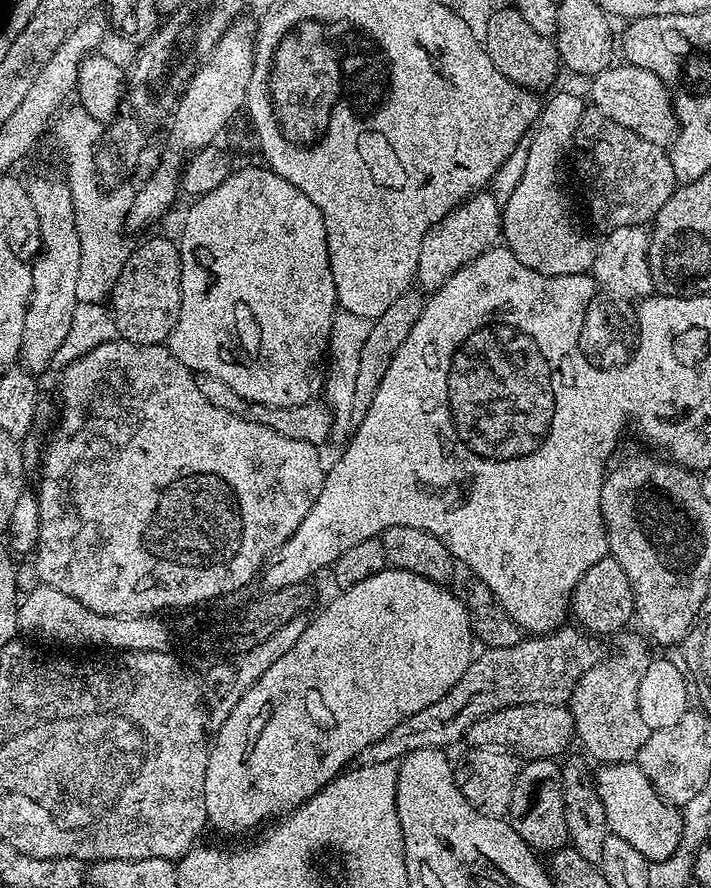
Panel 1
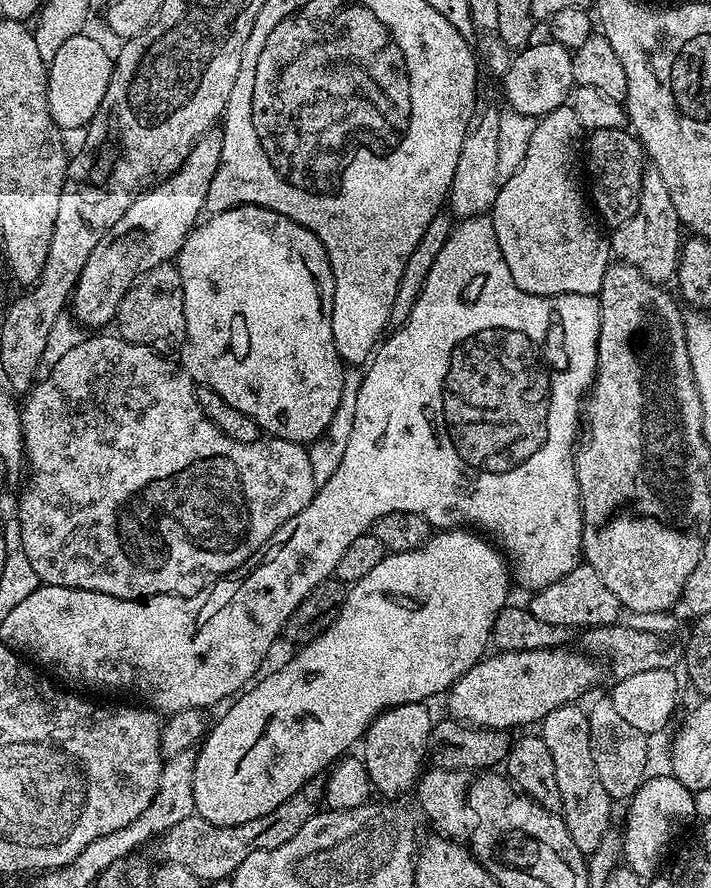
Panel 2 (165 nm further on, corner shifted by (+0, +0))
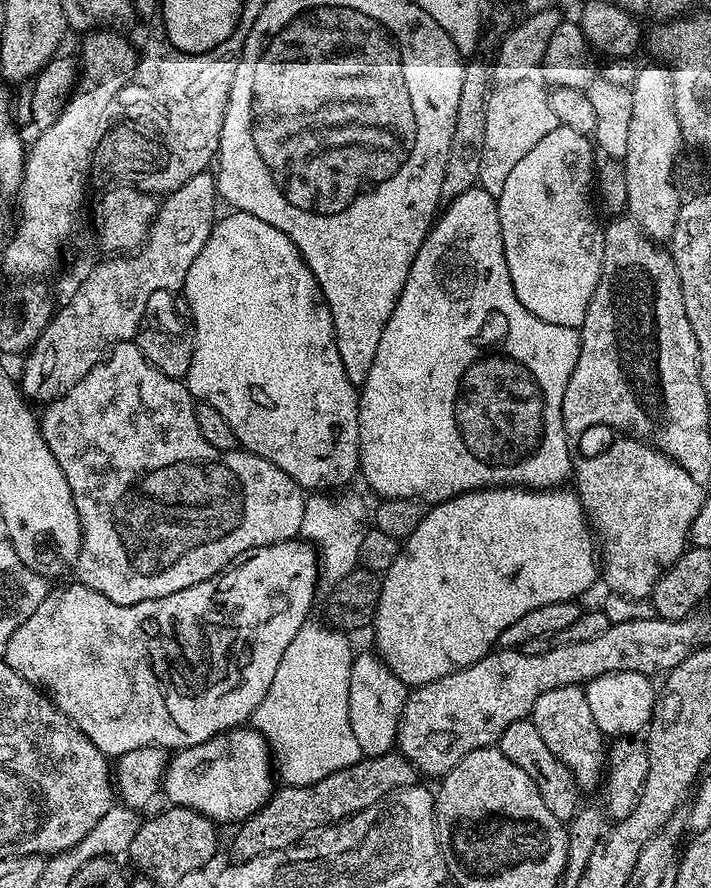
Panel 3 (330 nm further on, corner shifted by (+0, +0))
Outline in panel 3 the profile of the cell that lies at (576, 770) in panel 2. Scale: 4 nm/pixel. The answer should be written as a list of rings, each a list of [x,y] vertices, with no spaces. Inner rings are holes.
[[[579,684],[558,686],[558,690],[546,690],[532,707],[531,722],[542,734],[542,742],[550,746],[550,754],[558,758],[574,774],[574,782],[581,793],[588,794],[601,787],[606,776],[606,737],[598,730],[594,722],[594,713],[590,711],[590,702],[586,702],[584,688]]]

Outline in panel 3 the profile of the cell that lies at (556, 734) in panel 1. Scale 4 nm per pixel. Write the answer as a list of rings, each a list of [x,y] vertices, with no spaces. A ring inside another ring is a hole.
[[[393,750],[381,756],[361,758],[354,762],[354,766],[334,770],[334,774],[326,774],[322,782],[314,782],[310,786],[277,787],[271,798],[235,829],[232,852],[236,856],[233,857],[237,861],[249,860],[290,848],[301,843],[309,834],[374,806],[374,802],[386,798],[386,794],[420,784],[421,780],[421,773],[416,771],[411,760],[407,760],[399,750]]]

